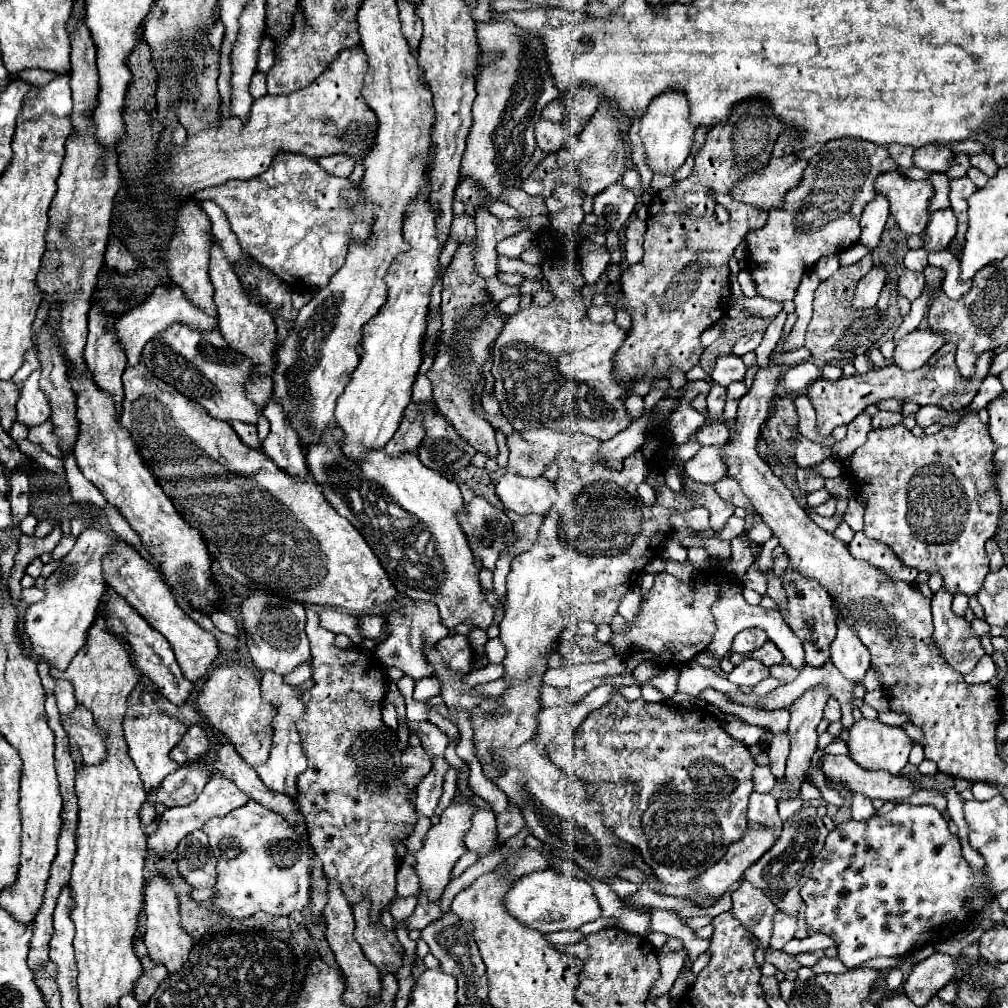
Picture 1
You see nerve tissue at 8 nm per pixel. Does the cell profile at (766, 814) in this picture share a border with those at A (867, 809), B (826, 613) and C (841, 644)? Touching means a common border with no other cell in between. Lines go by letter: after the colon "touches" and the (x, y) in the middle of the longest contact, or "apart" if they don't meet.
A: apart
B: apart
C: apart

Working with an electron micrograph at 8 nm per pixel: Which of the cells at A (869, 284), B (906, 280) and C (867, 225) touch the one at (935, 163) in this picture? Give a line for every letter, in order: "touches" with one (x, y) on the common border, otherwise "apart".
A: apart
B: apart
C: apart

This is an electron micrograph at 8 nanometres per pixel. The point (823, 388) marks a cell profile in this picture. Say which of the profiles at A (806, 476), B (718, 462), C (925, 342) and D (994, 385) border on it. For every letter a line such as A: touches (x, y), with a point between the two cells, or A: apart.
A: apart
B: apart
C: touches (922, 365)
D: touches (977, 391)

